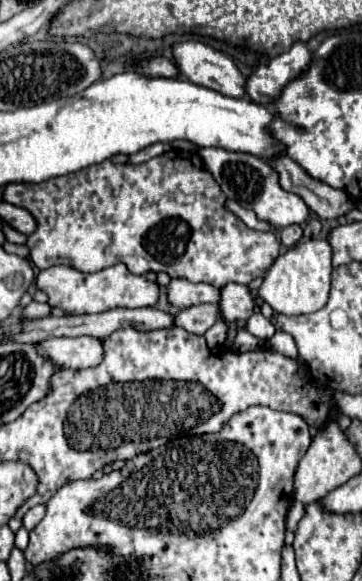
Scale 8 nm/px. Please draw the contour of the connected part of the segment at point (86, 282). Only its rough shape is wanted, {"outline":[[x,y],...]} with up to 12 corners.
{"outline":[[123,263],[43,269],[37,289],[69,315],[153,307],[159,285]]}

